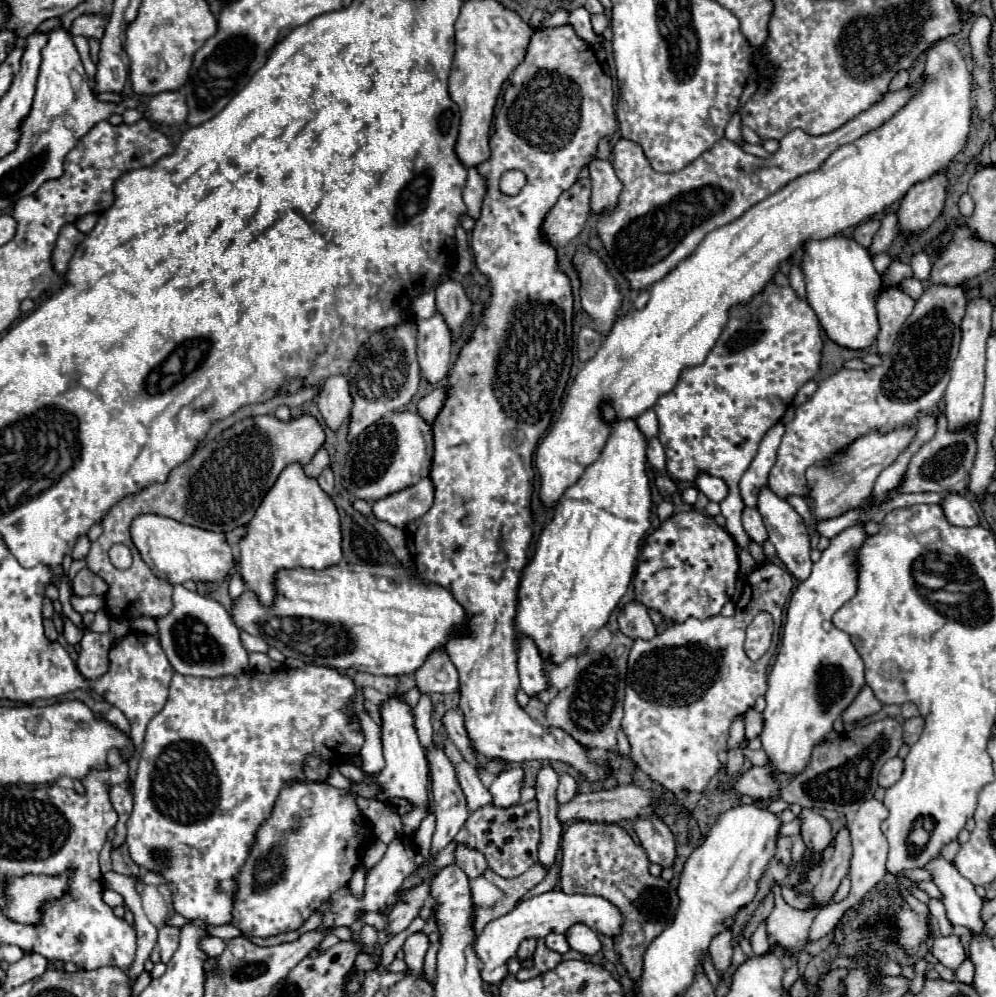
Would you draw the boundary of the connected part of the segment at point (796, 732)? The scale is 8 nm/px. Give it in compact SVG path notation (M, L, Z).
M853 525L831 539L821 559L813 563L811 577L799 583L787 607L781 649L767 679L761 747L775 773L797 777L811 763L811 751L831 731L835 719L853 703L865 685L863 661L847 633L827 625L827 619L847 603L857 589L855 549L863 543L863 525Z

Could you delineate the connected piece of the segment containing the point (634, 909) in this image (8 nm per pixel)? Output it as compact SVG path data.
M575 821L563 833L561 849L563 861L559 875L563 893L599 895L621 909L625 925L621 935L613 941L621 963L625 965L631 981L635 981L643 967L643 953L647 945L671 923L671 917L675 915L675 905L679 905L675 889L671 883L649 873L647 853L617 823Z

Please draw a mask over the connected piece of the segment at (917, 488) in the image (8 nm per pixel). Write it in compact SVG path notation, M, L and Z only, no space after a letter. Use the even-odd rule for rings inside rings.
M937 413L937 433L911 457L901 485L893 493L965 493L969 485L969 471L977 453L977 425L969 425L959 431L949 431L945 413Z

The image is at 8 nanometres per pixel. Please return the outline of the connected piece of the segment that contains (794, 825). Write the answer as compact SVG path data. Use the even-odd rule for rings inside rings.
M796 817L793 821L783 824L779 831L779 837L781 836L790 836L792 841L795 841L795 838L800 833L801 821Z

